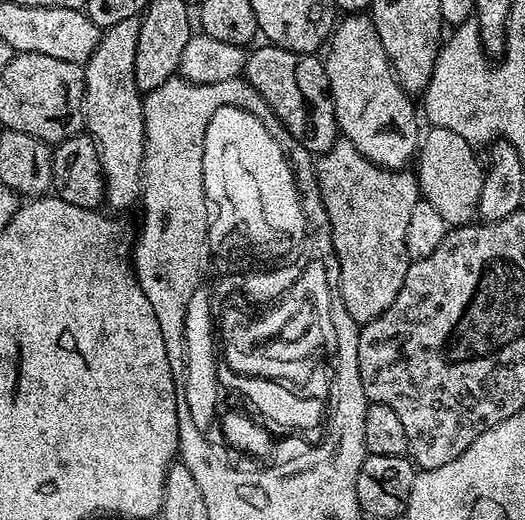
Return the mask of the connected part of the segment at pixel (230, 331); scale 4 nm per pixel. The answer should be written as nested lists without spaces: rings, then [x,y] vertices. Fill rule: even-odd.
[[[298,281],[294,282],[289,289],[286,289],[284,295],[275,301],[269,307],[269,312],[264,312],[261,316],[256,316],[253,320],[244,320],[244,316],[238,309],[232,308],[224,317],[218,320],[218,340],[222,345],[223,363],[229,364],[238,374],[246,374],[247,376],[261,376],[263,380],[276,380],[276,360],[274,360],[274,352],[270,352],[270,356],[264,356],[262,360],[258,358],[258,352],[264,350],[264,342],[268,340],[278,340],[286,334],[286,330],[292,326],[292,322],[298,318],[298,314],[302,312],[302,308],[308,306],[308,316],[320,314],[316,312],[316,304],[312,304],[312,300],[308,300],[308,292],[304,292],[304,288],[300,288]],[[256,362],[266,362],[266,366],[258,366]]]

